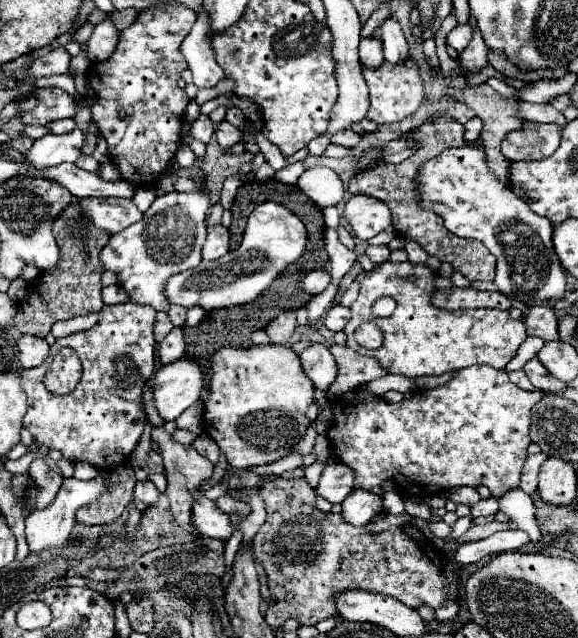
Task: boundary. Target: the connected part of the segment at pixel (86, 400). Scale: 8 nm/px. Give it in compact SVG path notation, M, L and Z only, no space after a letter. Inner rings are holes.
M115 304L115 306L103 306L101 310L101 322L93 326L91 330L71 334L67 338L57 338L51 346L51 352L47 356L47 362L53 360L55 354L59 354L61 348L71 348L77 352L83 372L77 388L67 396L57 396L49 392L43 384L45 372L49 366L39 366L33 370L21 370L21 388L27 396L27 414L23 418L23 426L33 434L35 442L41 446L55 448L63 454L69 462L89 462L91 466L99 470L113 470L121 462L127 462L135 446L139 444L143 430L145 430L145 410L141 406L143 400L143 388L151 382L155 376L155 338L153 338L153 324L155 324L155 310L151 306L141 304Z

